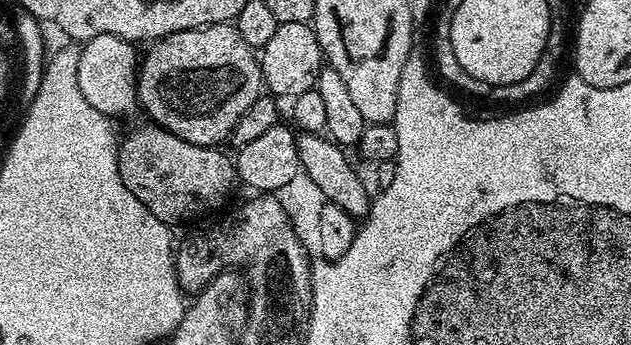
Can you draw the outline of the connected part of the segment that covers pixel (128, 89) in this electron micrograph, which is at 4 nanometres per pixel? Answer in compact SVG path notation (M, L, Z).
M100 35L85 42L78 58L77 82L84 99L107 117L130 115L139 106L137 90L137 71L140 67L137 46L118 36Z

